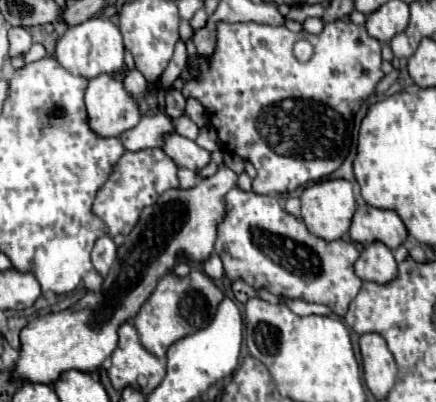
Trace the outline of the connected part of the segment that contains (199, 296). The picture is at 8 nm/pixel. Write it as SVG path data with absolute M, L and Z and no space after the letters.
M192 268L190 274L184 278L178 278L172 272L166 274L134 318L134 326L138 330L140 342L160 362L166 362L166 350L176 340L180 340L188 334L194 334L212 322L212 318L216 314L216 306L222 302L222 298L224 298L222 290L212 282L212 278L206 272L202 272L198 268Z

